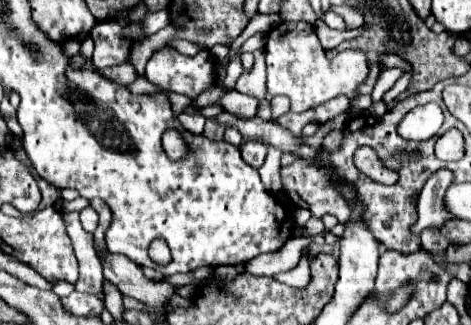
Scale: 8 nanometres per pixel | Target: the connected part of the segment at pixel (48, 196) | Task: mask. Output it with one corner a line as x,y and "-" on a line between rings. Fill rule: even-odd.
34,174
34,178
38,180
38,186
40,186
40,190
42,190
42,200
38,209
53,206
55,202
61,198
60,189
46,184
46,180
42,180
38,174

